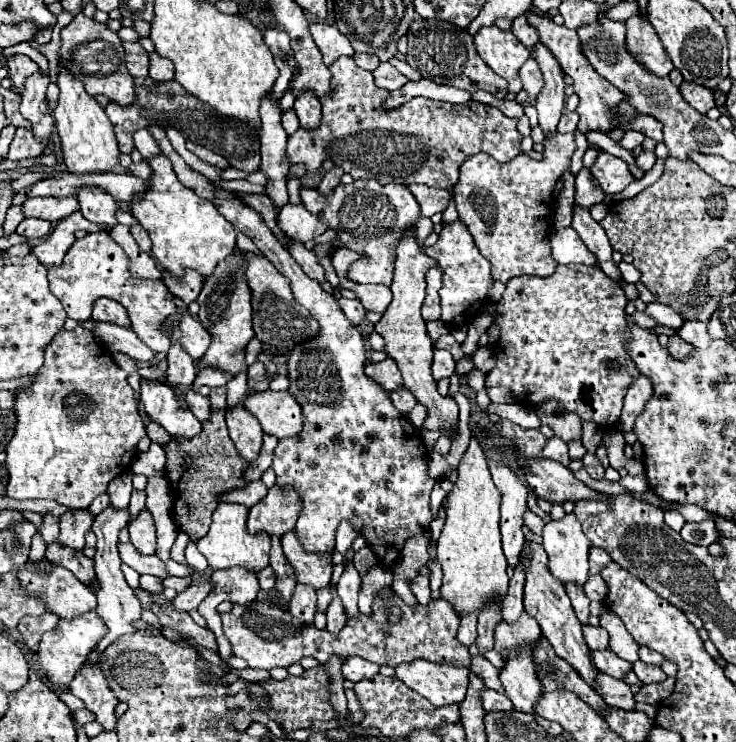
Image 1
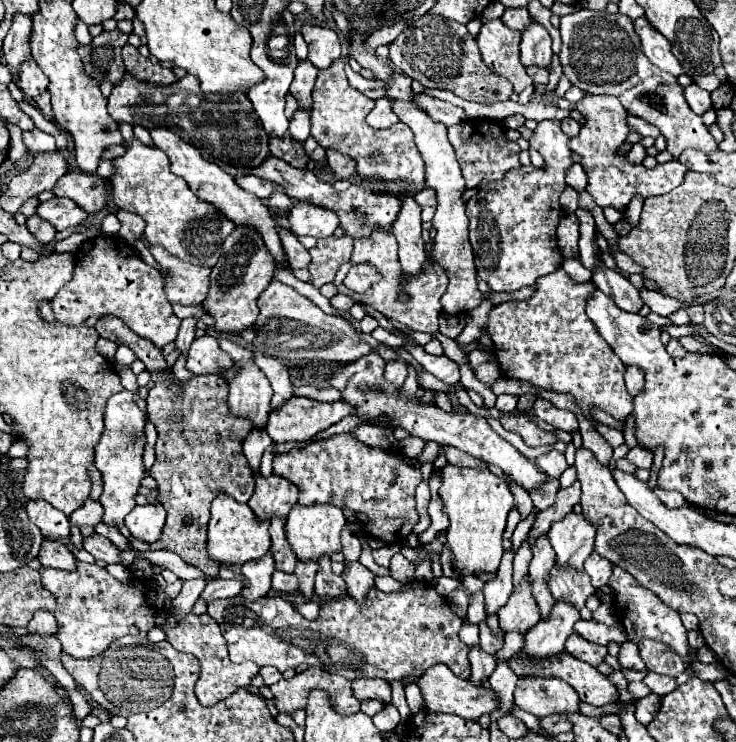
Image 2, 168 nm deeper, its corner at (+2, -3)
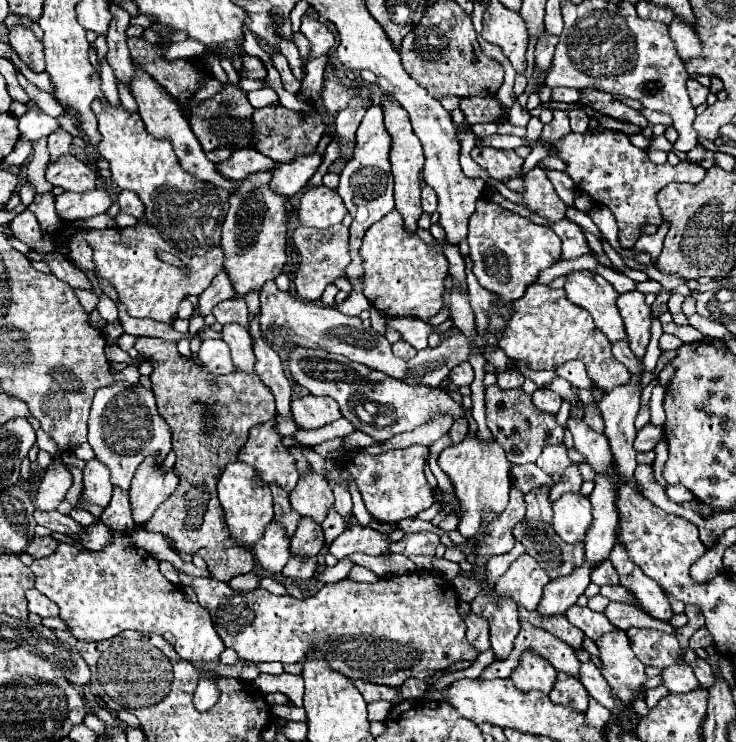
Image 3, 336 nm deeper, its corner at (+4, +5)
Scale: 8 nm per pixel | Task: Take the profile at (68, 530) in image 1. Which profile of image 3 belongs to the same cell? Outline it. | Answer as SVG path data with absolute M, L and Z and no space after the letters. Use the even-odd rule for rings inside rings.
M89 460L83 468L83 492L81 492L81 504L83 508L95 504L105 508L111 500L109 488L109 470L99 460Z

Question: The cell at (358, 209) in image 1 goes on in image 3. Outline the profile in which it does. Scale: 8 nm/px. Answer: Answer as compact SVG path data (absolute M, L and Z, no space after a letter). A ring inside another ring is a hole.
M243 148L243 150L235 150L231 154L229 160L217 164L217 170L231 178L241 182L243 178L247 178L253 172L267 172L267 170L275 170L277 162L271 160L269 156L261 154L257 148Z

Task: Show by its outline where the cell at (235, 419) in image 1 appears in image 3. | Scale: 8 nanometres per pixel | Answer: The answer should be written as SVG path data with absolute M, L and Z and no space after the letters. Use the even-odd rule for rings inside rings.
M225 324L223 326L223 340L231 348L231 358L235 372L255 372L255 356L249 332L239 324Z

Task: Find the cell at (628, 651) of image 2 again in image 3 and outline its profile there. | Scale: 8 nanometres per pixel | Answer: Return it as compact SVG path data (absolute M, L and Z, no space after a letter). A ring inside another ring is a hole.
M611 632L609 636L597 640L597 646L601 650L599 658L603 662L601 674L605 676L613 692L617 692L617 696L621 696L627 706L631 706L633 694L645 692L645 688L641 688L647 680L645 666L633 654L625 632Z

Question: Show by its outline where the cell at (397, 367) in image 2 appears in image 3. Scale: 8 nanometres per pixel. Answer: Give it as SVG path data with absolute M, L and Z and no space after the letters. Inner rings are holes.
M399 340L397 344L393 344L393 354L401 360L411 360L417 354L417 350L411 344L407 344L405 340Z

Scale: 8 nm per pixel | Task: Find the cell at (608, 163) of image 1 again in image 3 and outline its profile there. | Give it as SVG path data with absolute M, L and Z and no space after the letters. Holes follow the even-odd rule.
M595 128L593 132L583 132L583 134L567 134L565 138L561 138L555 148L559 150L559 158L567 162L567 174L571 176L571 180L575 182L577 190L583 190L585 194L589 194L597 204L603 204L603 206L609 206L611 212L615 214L615 220L619 224L619 240L621 240L621 246L623 248L633 248L635 246L635 240L641 236L639 228L643 224L655 224L659 226L661 224L661 210L657 206L657 200L655 200L655 194L667 186L669 182L701 182L705 178L705 168L699 166L699 164L693 164L693 162L679 162L677 166L671 166L669 162L667 164L651 164L651 160L647 158L645 150L641 148L635 148L631 142L629 142L629 136L625 132L619 132L619 130L609 130L609 128Z

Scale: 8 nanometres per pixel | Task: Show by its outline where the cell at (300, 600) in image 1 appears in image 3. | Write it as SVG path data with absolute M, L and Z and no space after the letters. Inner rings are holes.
M301 520L295 536L291 538L291 556L297 558L315 558L325 546L323 530L313 520Z

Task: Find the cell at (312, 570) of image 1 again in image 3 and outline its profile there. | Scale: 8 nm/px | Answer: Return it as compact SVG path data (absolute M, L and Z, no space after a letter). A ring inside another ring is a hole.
M313 472L313 476L299 478L295 490L289 494L289 500L301 518L311 518L321 524L333 506L333 490L325 478Z

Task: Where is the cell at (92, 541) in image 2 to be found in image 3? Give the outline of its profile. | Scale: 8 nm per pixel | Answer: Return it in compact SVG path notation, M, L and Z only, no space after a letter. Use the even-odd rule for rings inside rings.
M57 510L53 512L35 512L35 520L37 524L53 530L53 532L61 532L61 534L69 534L69 536L79 536L83 534L83 526L79 522L75 522L71 516L63 516Z

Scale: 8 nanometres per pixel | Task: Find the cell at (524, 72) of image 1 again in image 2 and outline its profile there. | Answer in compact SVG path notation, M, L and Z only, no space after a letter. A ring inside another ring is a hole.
M529 66L527 68L527 74L533 78L533 82L541 82L541 84L547 84L549 82L549 72L547 68L539 68L539 66Z

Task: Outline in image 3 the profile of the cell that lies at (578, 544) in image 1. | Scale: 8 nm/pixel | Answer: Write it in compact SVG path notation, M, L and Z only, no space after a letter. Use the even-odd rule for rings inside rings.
M569 492L553 502L553 528L567 544L581 544L593 522L591 504L579 492Z

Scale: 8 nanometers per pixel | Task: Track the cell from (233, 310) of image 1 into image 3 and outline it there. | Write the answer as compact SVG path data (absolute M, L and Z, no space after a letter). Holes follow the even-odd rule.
M257 172L239 182L237 192L229 196L229 212L223 222L221 248L225 254L223 272L227 272L235 298L245 298L249 292L259 292L261 286L279 276L287 254L287 218L293 210L289 198L269 190L271 172Z

